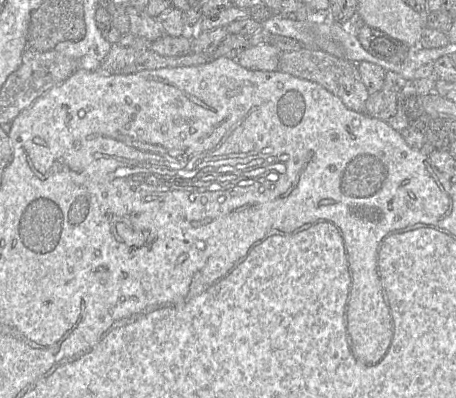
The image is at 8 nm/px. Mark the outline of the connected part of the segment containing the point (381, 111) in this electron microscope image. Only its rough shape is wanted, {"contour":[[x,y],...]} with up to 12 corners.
{"contour":[[387,71],[365,113],[393,129],[410,127],[410,97],[434,92],[436,78],[407,80]]}

